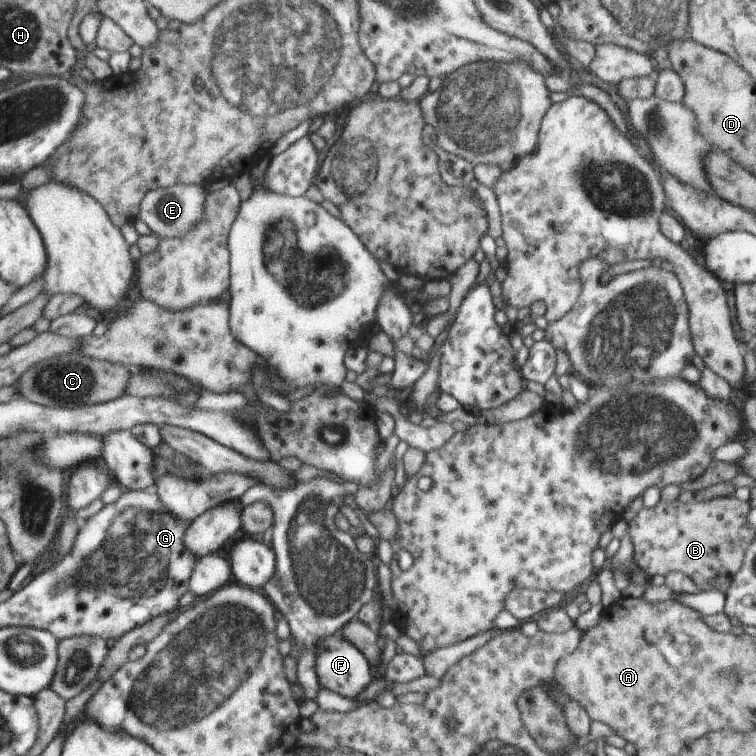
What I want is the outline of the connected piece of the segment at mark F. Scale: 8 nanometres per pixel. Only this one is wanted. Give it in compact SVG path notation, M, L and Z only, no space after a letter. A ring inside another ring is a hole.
M340 632L317 644L317 677L321 686L353 699L371 680L368 659Z

